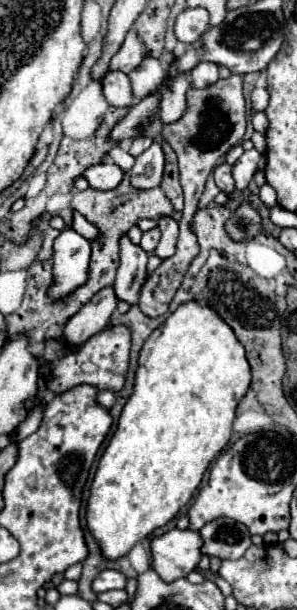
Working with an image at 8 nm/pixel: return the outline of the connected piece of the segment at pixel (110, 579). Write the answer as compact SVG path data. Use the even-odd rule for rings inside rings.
M105 569L101 571L93 583L91 583L91 589L95 593L103 593L103 591L109 591L109 589L123 589L125 587L125 575L119 573L119 571L113 571L113 569Z

